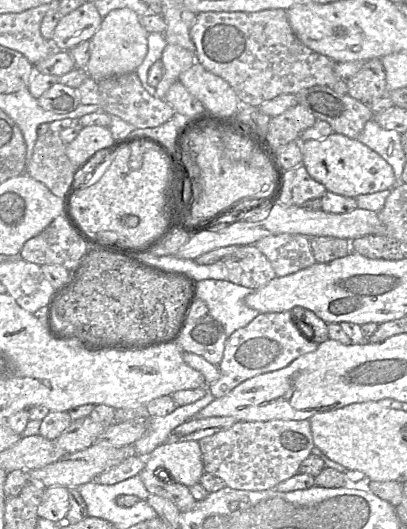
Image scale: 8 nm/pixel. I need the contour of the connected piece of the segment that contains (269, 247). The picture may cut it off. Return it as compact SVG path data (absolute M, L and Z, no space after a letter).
M301 234L266 236L255 245L268 258L276 275L283 277L316 263L310 237Z

